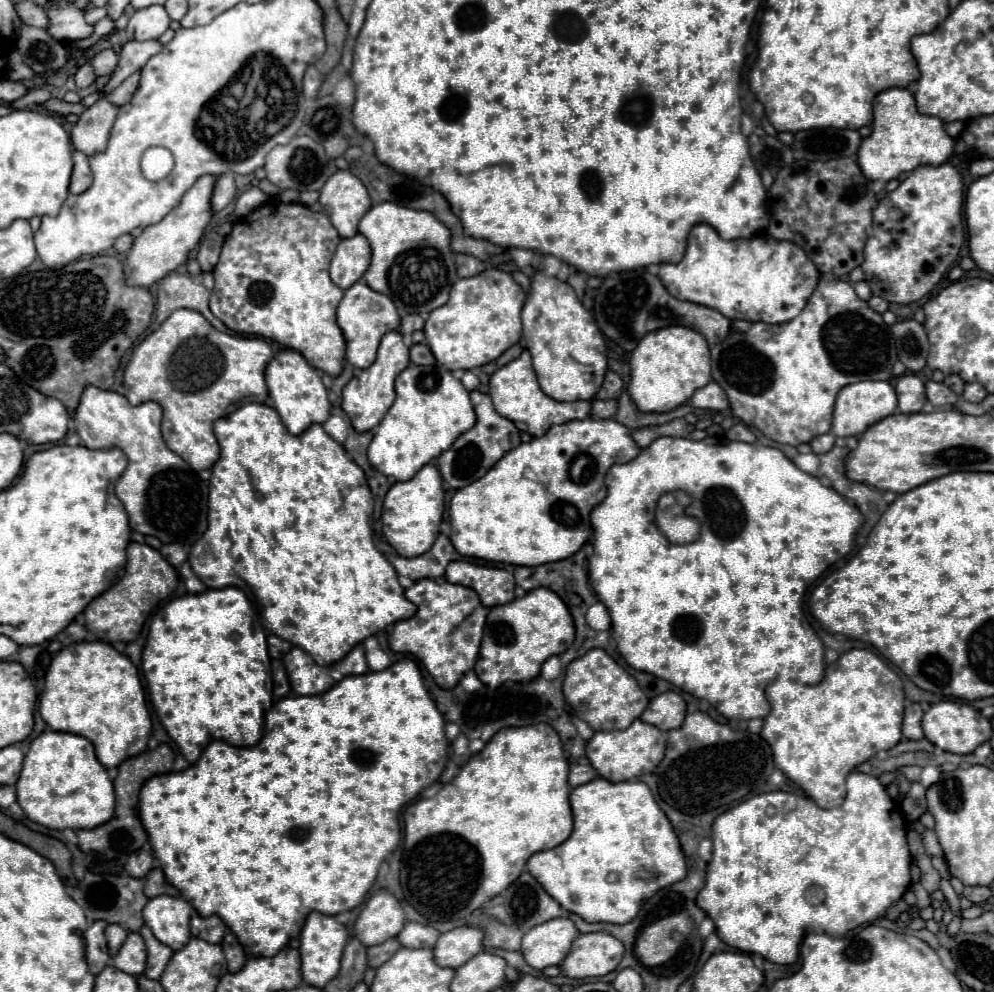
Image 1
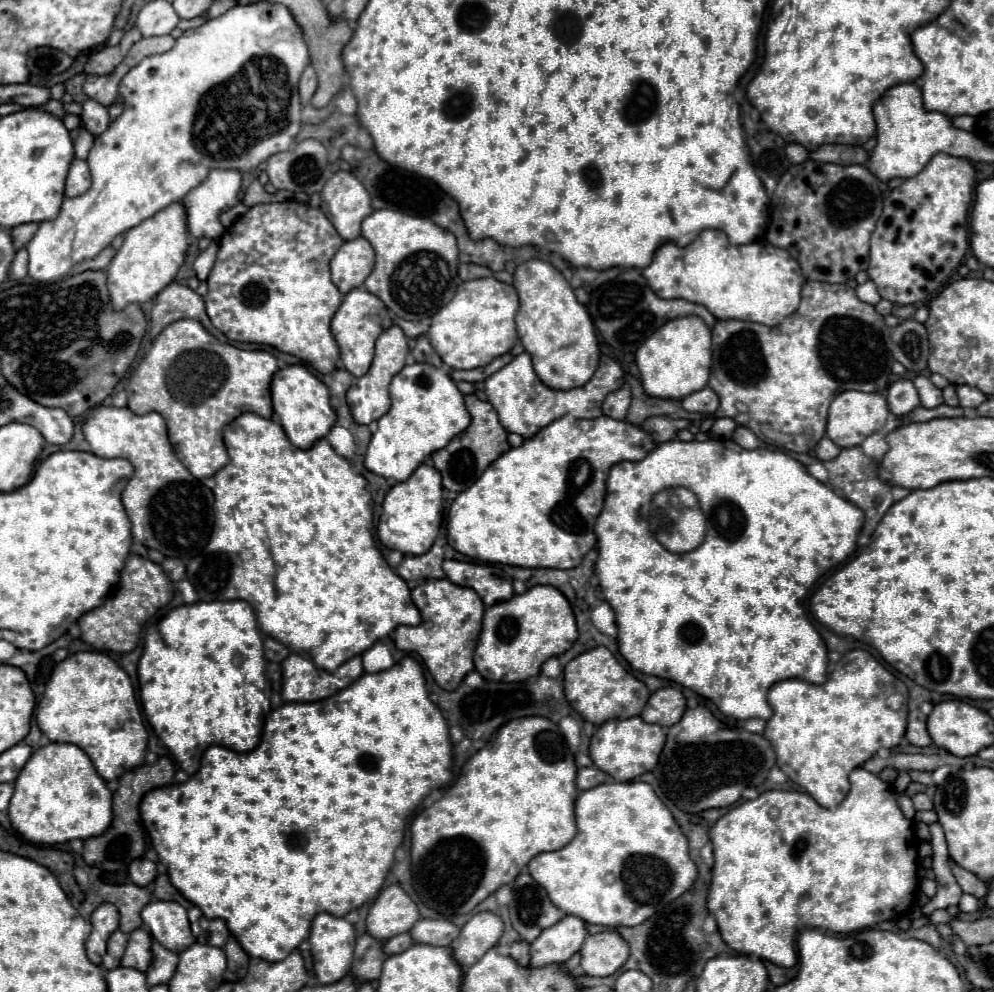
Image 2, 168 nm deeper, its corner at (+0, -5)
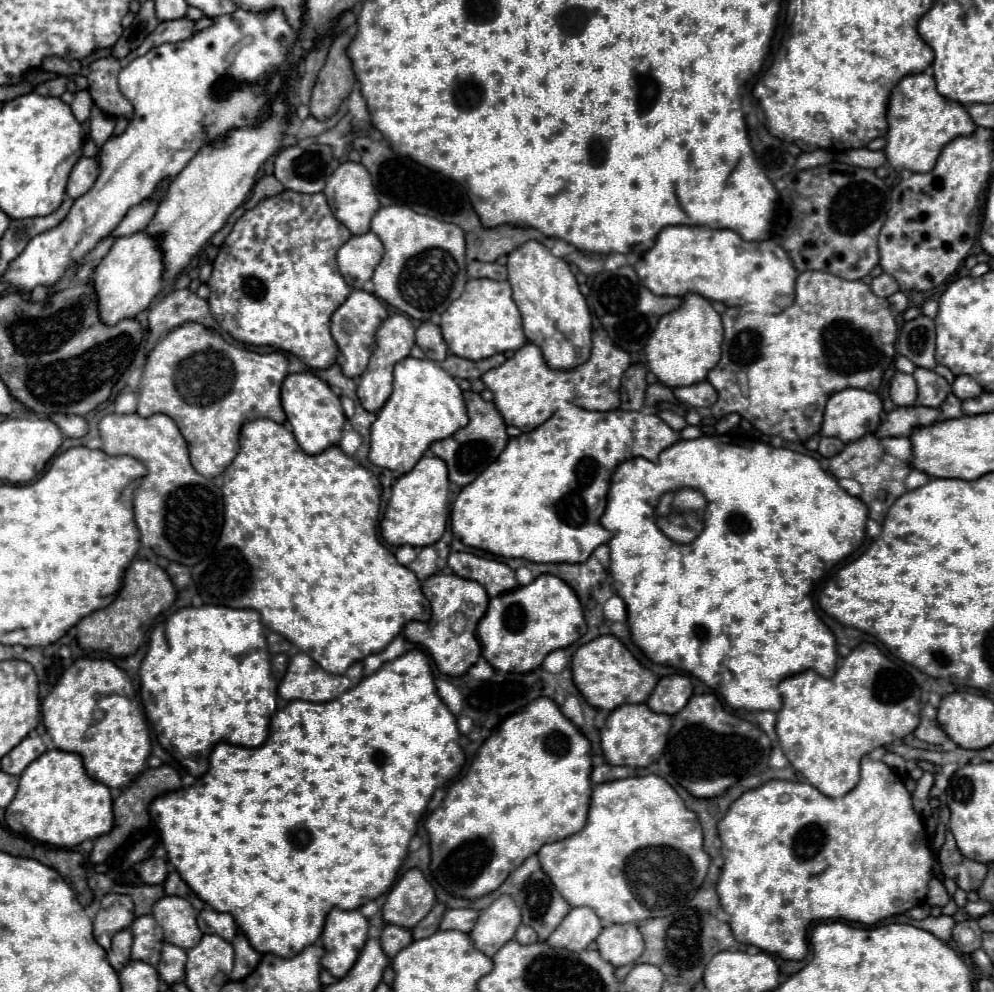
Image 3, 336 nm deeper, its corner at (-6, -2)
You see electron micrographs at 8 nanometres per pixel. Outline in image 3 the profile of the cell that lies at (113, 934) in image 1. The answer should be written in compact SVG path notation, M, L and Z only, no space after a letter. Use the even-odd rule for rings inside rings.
M123 929L113 937L111 951L109 951L109 963L111 963L111 967L115 971L121 971L129 963L129 959L131 959L131 943L133 943L133 935L131 935L129 929Z

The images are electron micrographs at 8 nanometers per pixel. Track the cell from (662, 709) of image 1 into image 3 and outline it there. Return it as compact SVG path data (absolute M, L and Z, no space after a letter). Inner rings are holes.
M667 675L663 677L657 687L653 689L651 697L647 699L647 705L655 713L665 713L665 715L675 715L679 713L685 705L687 699L693 695L693 685L687 675Z

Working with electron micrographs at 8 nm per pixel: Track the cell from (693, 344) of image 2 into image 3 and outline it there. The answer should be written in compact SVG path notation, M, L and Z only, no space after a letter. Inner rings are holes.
M687 293L679 309L663 315L645 347L647 367L667 387L683 387L699 383L707 377L707 371L717 365L721 357L723 325L721 315L713 309L711 301L697 293Z

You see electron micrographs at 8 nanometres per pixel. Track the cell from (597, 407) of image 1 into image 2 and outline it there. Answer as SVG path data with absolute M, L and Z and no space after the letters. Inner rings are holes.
M625 384L621 390L615 390L613 394L609 394L603 402L603 414L613 418L613 420L623 420L627 414L627 408L631 404L631 392L629 386Z

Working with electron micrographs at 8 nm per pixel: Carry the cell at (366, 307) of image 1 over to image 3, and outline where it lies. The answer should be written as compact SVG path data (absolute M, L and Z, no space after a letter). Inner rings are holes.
M353 291L343 305L337 307L337 311L331 315L331 335L339 347L339 353L343 355L341 371L345 377L359 377L369 363L371 351L375 349L375 331L379 329L379 323L387 317L385 305L367 291Z

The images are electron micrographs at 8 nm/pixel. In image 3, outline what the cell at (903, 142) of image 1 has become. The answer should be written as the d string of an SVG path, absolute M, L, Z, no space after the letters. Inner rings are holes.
M927 73L907 75L895 85L889 101L887 121L889 121L889 133L887 133L885 155L897 171L903 169L917 173L931 171L935 167L941 149L949 141L961 135L971 135L975 131L975 123L967 113L967 109L961 103L949 101L943 95L939 95L935 89L933 75Z

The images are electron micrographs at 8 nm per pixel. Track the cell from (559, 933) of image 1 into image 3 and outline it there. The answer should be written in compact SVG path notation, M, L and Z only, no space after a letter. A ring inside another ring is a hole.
M573 907L561 925L547 939L551 947L567 947L569 951L581 951L597 939L603 923L591 907Z

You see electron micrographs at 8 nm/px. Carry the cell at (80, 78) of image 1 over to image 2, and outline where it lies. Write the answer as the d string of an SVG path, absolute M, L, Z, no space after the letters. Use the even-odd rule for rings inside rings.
M131 28L129 32L125 32L123 40L119 46L115 48L103 48L99 52L93 52L93 56L89 56L87 64L85 64L85 74L95 74L95 76L105 76L109 72L115 70L115 66L125 58L129 46L133 42L137 42L141 38L137 28Z

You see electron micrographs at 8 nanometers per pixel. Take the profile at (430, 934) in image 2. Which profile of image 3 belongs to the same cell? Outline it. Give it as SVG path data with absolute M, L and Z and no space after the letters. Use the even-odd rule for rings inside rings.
M449 909L443 919L439 929L457 929L463 933L469 933L479 917L479 911L475 909Z

